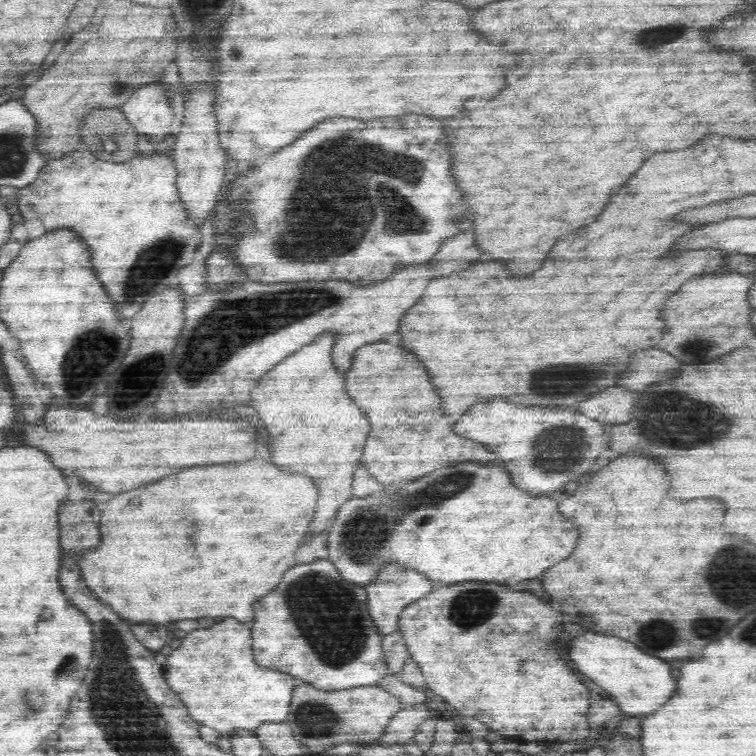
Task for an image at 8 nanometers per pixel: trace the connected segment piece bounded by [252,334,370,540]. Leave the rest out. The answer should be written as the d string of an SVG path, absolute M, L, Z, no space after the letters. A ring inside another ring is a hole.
M322 335L315 343L275 364L258 379L252 390L252 406L268 434L266 450L270 462L276 464L280 472L308 476L320 494L304 540L324 532L326 522L336 516L338 506L350 498L354 470L370 430L370 422L346 396L342 378L332 368L330 348L332 338Z

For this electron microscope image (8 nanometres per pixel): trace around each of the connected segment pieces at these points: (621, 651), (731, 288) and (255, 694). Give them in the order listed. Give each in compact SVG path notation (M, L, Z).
M582 632L578 636L572 636L564 650L568 662L574 666L572 670L594 680L594 684L598 684L606 691L606 696L614 700L622 715L648 714L660 708L674 692L670 666L654 656L646 656L634 644L622 638L596 632Z
M728 272L694 278L682 284L682 288L664 302L660 312L666 328L658 348L670 352L686 364L700 364L710 362L740 346L744 340L742 336L750 336L750 306L746 302L746 292L752 284L750 276Z
M228 618L212 628L193 630L186 634L186 638L180 642L180 648L174 650L161 666L164 681L170 686L169 690L180 696L190 716L202 726L216 730L220 738L230 740L238 731L254 734L261 724L282 723L290 713L291 694L297 682L290 676L264 672L262 668L258 668L254 664L250 644L250 628L246 628L238 620Z

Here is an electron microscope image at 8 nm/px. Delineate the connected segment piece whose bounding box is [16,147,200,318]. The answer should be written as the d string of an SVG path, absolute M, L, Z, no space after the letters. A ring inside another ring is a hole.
M84 147L60 160L48 162L42 172L38 172L38 180L24 188L16 188L16 204L26 225L36 224L40 220L48 233L52 230L70 230L74 234L80 234L80 240L90 250L94 276L114 302L120 318L138 314L140 306L151 295L172 288L180 268L188 266L198 252L200 236L194 228L184 224L182 203L178 200L176 190L176 172L170 162L172 160L164 156L138 156L124 164L112 164L96 157Z

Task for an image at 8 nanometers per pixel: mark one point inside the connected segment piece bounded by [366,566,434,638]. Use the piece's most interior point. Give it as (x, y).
(395, 588)

